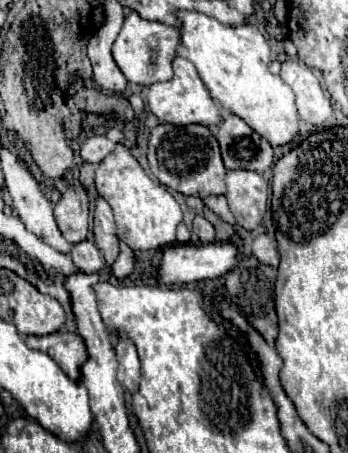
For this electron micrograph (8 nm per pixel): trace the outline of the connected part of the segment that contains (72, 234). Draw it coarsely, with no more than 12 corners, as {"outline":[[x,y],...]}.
{"outline":[[80,182],[68,186],[54,218],[70,244],[86,240],[90,200]]}

